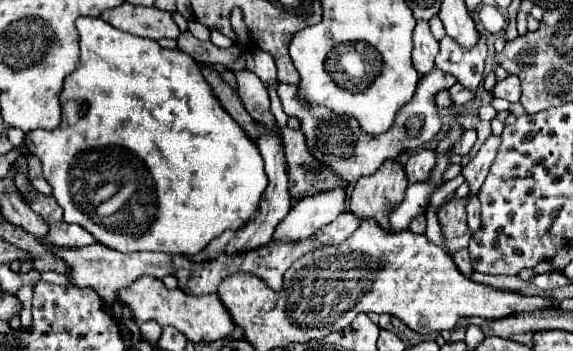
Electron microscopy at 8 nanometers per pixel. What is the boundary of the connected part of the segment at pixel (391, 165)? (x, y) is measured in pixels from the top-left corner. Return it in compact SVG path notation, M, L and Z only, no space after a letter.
M385 160L375 174L361 176L355 182L349 198L349 210L355 212L355 216L375 218L383 230L387 230L383 216L391 204L399 204L399 200L403 200L407 184L403 166L397 160Z

